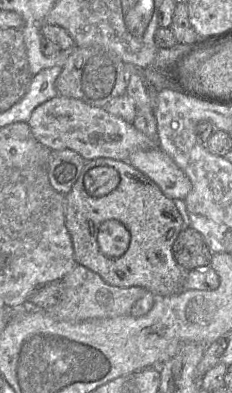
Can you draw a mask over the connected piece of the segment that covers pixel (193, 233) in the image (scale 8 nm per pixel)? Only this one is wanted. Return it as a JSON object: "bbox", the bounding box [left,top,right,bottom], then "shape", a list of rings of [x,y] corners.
{"bbox":[172,227,212,272],"shape":[[[191,227],[181,230],[172,245],[172,252],[177,264],[186,272],[210,266],[212,252],[202,235]]]}

